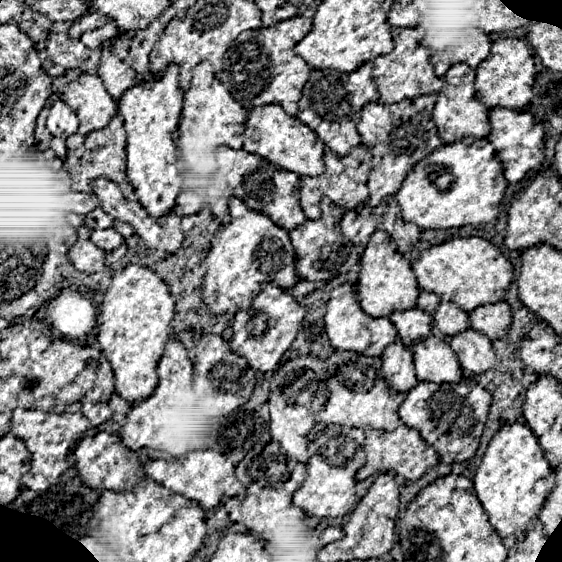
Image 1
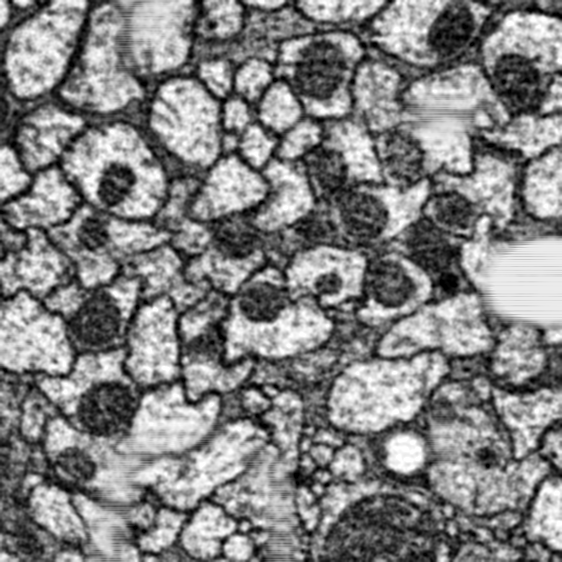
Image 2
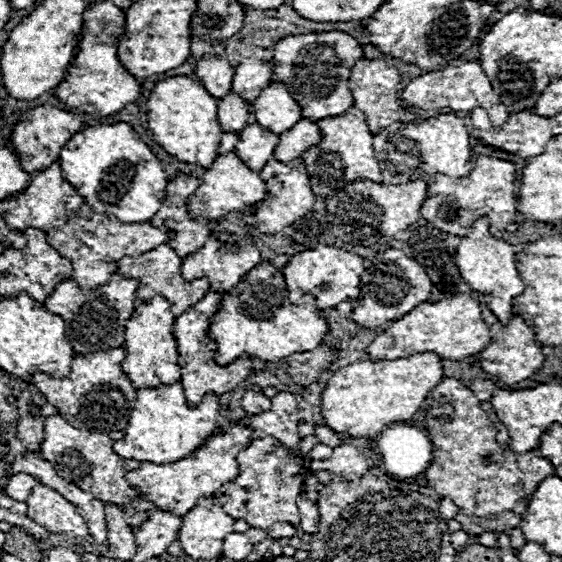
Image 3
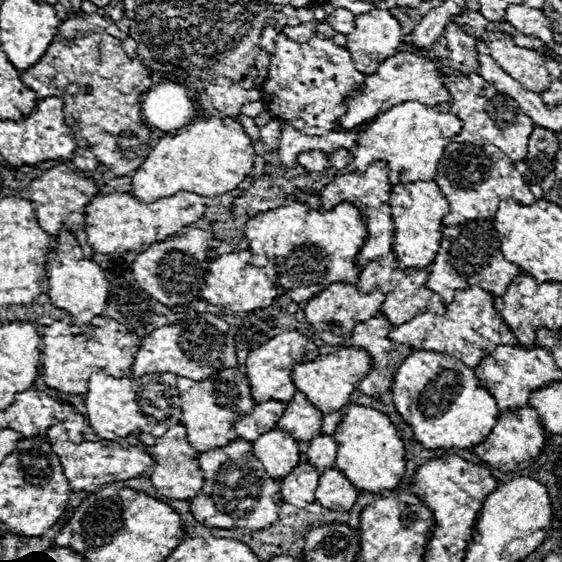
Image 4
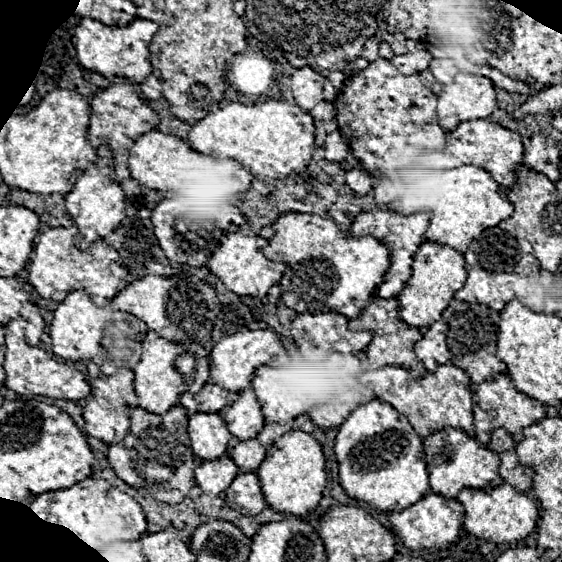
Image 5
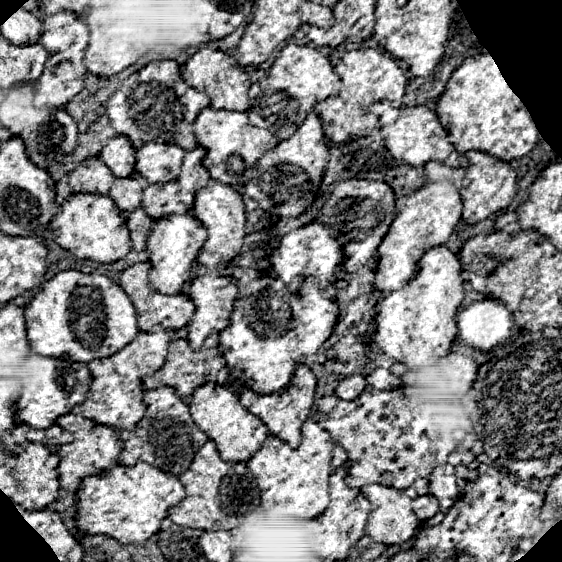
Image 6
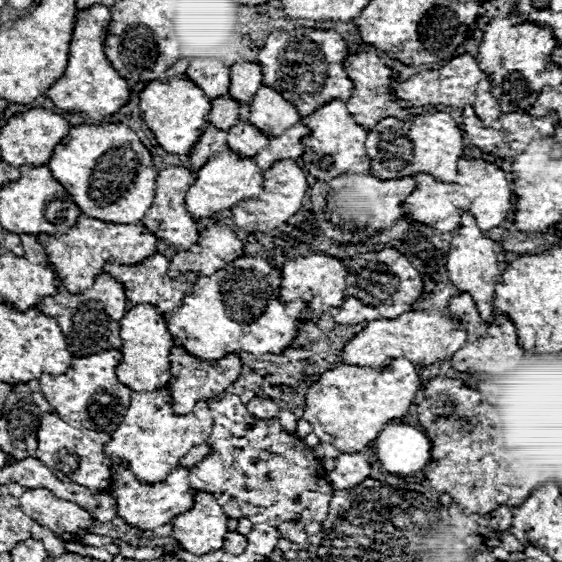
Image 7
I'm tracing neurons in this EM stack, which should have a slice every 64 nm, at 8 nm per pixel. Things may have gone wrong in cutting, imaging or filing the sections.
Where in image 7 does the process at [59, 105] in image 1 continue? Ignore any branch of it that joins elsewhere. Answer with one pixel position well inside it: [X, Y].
[235, 543]

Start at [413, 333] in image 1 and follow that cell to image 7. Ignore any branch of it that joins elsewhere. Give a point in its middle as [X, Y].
[245, 139]

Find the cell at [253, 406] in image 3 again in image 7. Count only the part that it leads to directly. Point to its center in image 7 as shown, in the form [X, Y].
[263, 409]

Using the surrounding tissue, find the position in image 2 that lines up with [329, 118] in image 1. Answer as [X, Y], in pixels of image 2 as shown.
[114, 313]

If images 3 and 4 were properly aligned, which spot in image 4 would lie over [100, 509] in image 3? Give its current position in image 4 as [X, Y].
[476, 65]

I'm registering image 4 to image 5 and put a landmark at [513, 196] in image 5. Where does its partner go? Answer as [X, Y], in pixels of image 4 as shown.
[457, 108]

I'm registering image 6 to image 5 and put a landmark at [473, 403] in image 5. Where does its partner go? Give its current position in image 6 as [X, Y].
[102, 421]

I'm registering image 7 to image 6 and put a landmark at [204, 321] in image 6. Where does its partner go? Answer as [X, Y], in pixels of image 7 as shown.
[197, 258]

